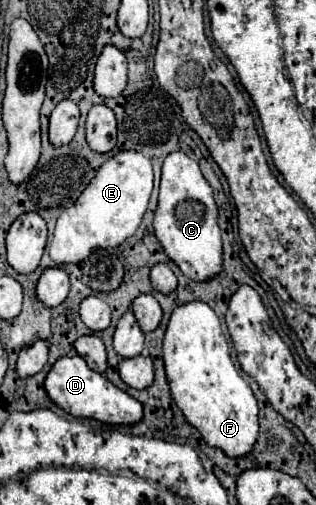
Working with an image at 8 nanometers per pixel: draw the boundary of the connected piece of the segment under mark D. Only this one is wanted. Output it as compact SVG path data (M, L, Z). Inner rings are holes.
M81 356L59 358L45 378L45 390L49 398L67 414L77 418L95 418L105 424L135 424L141 418L141 406L127 392L113 386L103 374L91 370Z

